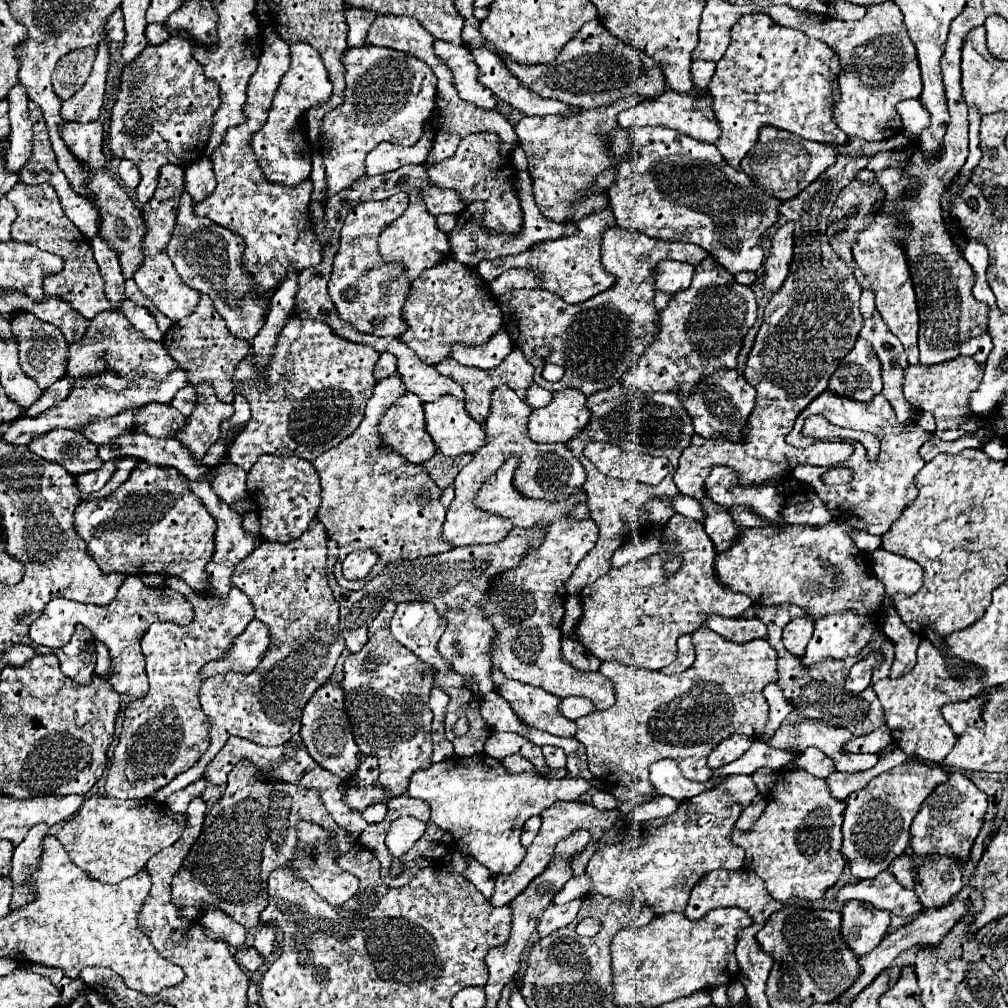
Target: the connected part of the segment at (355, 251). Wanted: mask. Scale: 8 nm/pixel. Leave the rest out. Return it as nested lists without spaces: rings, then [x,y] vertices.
[[[396,193],[384,201],[358,203],[346,217],[340,231],[340,249],[334,257],[334,269],[328,283],[328,293],[338,309],[338,315],[354,329],[370,335],[400,337],[408,331],[408,323],[402,319],[402,307],[408,297],[408,281],[402,275],[400,265],[388,265],[378,253],[378,235],[394,219],[398,219],[408,207],[408,195]]]

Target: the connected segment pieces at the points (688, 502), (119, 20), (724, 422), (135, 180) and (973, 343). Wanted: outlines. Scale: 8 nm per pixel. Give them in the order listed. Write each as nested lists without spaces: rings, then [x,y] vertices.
[[[678,493],[676,497],[664,497],[664,501],[672,503],[674,511],[678,511],[678,513],[690,517],[690,519],[698,519],[698,521],[704,519],[704,511],[702,511],[700,503],[696,499],[692,499],[692,497],[688,497],[688,495]]]
[[[116,9],[108,21],[106,21],[106,33],[108,33],[108,39],[114,41],[114,43],[124,43],[124,17],[122,17],[122,11]]]
[[[716,371],[716,375],[710,375],[708,379],[700,381],[700,387],[692,395],[678,395],[684,409],[692,417],[694,431],[702,437],[712,437],[718,433],[724,433],[730,441],[742,439],[742,427],[748,419],[748,415],[754,409],[754,397],[756,389],[736,371]]]
[[[120,161],[118,175],[120,175],[122,183],[124,183],[128,189],[136,189],[138,183],[140,183],[140,173],[138,173],[138,169],[136,169],[136,165],[134,165],[132,161]]]
[[[980,335],[980,337],[968,339],[966,343],[962,343],[960,355],[968,355],[968,357],[972,357],[976,363],[984,365],[990,349],[992,349],[992,339],[990,339],[990,335]]]

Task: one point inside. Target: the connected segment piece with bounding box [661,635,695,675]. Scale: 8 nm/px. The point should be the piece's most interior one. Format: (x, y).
(686, 654)

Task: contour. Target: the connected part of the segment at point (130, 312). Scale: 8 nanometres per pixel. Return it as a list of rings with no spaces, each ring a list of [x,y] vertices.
[[[124,299],[120,303],[120,313],[126,315],[132,323],[132,327],[136,331],[140,331],[142,335],[146,335],[148,339],[156,339],[156,341],[162,341],[162,333],[160,329],[156,327],[156,317],[146,309],[146,307],[140,307],[136,303],[132,303],[130,299]]]

